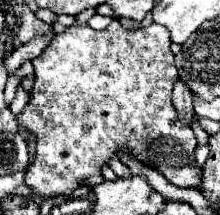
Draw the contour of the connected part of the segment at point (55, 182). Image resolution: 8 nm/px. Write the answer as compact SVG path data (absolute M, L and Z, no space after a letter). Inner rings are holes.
M117 19L103 31L93 31L87 23L67 27L51 41L51 45L33 61L35 85L31 91L29 105L19 115L19 133L37 137L35 159L25 173L25 183L33 195L55 197L69 195L75 187L95 185L103 181L101 165L107 157L119 149L135 149L135 157L149 163L165 175L165 179L177 187L201 189L201 167L195 169L195 147L197 139L191 125L181 123L173 103L171 89L177 79L177 67L169 49L169 31L157 23L143 29L129 31L119 25Z

